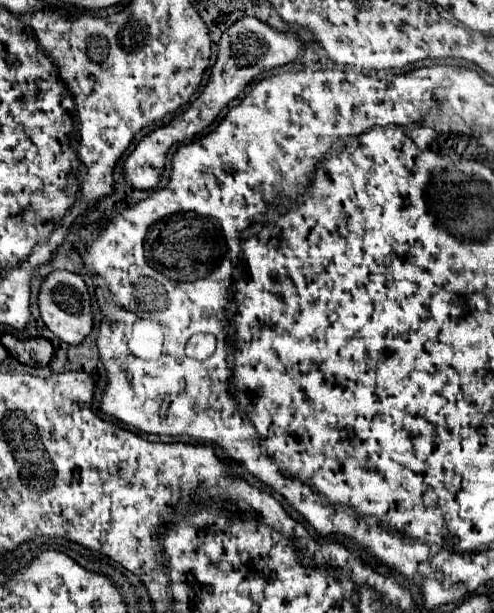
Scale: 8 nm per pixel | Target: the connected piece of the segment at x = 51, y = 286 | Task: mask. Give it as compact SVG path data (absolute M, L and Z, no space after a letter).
M52 271L44 277L40 293L38 293L38 307L42 321L46 327L64 343L78 345L84 341L84 337L92 329L92 307L90 307L90 295L86 289L86 283L80 275L70 271Z

